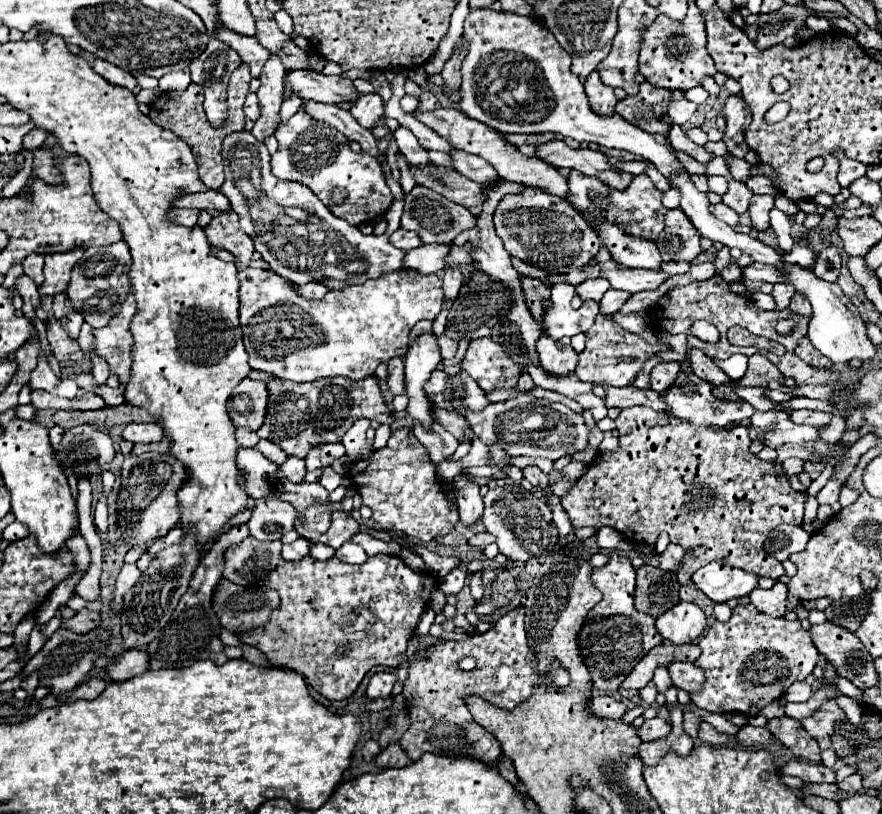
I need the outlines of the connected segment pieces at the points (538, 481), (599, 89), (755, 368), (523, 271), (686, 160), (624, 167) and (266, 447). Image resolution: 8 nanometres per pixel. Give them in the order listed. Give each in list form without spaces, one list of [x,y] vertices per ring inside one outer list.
[[[535,465],[525,467],[525,469],[523,469],[523,475],[525,475],[525,479],[527,479],[531,485],[541,487],[541,489],[549,483],[549,477],[547,477],[539,467],[535,467]]]
[[[593,71],[593,75],[589,75],[585,79],[585,93],[589,97],[589,103],[591,103],[593,111],[603,113],[603,115],[611,115],[613,113],[617,97],[613,93],[613,87],[605,85],[597,71]]]
[[[751,355],[749,357],[749,369],[747,373],[739,379],[739,383],[725,383],[721,387],[735,391],[735,385],[769,385],[769,383],[783,383],[783,375],[781,371],[777,371],[775,365],[767,363],[767,359],[763,355]]]
[[[513,259],[513,267],[519,271],[519,275],[521,277],[539,277],[543,283],[547,283],[547,273],[545,271],[541,271],[541,269],[537,269],[537,267],[531,267],[531,265],[527,265],[525,261],[521,261],[521,259]]]
[[[675,150],[675,156],[689,174],[705,175],[705,166],[682,151]]]
[[[609,157],[609,165],[613,169],[621,169],[621,171],[627,171],[631,175],[639,175],[639,173],[645,173],[649,175],[649,179],[661,189],[661,191],[667,191],[671,185],[667,183],[667,179],[663,179],[661,173],[657,173],[657,167],[653,167],[653,163],[647,163],[647,161],[617,161],[615,157]]]
[[[259,439],[259,443],[257,443],[253,449],[257,449],[261,455],[265,455],[269,461],[273,461],[273,463],[277,463],[277,465],[287,459],[287,453],[285,453],[281,447],[277,447],[275,443],[265,441],[265,439]]]

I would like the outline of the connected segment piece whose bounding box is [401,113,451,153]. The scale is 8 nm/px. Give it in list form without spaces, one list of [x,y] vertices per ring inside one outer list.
[[[409,113],[403,115],[403,117],[401,117],[401,125],[413,131],[413,135],[419,139],[421,147],[425,147],[425,149],[435,149],[435,151],[445,151],[445,153],[451,151],[451,149],[449,149],[449,143],[445,143],[445,139],[441,139],[439,135],[435,135],[435,131],[431,131],[428,127],[425,127],[421,121],[413,119],[413,115],[409,115]]]

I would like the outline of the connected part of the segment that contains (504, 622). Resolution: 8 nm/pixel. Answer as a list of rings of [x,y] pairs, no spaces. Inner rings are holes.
[[[521,605],[503,615],[487,633],[473,635],[463,643],[437,643],[427,649],[429,655],[425,659],[413,657],[409,661],[409,679],[403,687],[403,695],[407,699],[411,725],[399,739],[399,745],[405,749],[411,761],[417,761],[421,753],[429,751],[435,755],[465,757],[477,759],[485,765],[497,765],[503,755],[499,741],[473,721],[469,709],[465,707],[465,699],[469,695],[479,695],[499,709],[515,709],[521,701],[529,699],[541,683],[553,687],[567,687],[571,683],[569,671],[563,669],[557,659],[553,659],[547,673],[537,671],[537,653],[533,653],[527,645],[523,619],[525,607]],[[463,657],[475,657],[477,667],[463,671],[459,667]]]

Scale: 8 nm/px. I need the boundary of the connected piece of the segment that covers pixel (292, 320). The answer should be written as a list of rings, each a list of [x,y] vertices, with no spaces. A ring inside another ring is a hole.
[[[245,269],[239,273],[239,323],[243,329],[243,343],[249,353],[251,369],[269,375],[291,379],[297,383],[315,381],[319,377],[349,377],[353,381],[375,373],[379,361],[403,357],[409,349],[407,337],[415,323],[433,319],[433,333],[443,335],[447,326],[447,307],[443,307],[443,281],[437,275],[421,275],[413,269],[385,273],[369,279],[363,285],[351,285],[343,291],[329,291],[319,301],[307,301],[297,295],[289,281],[265,269]]]

